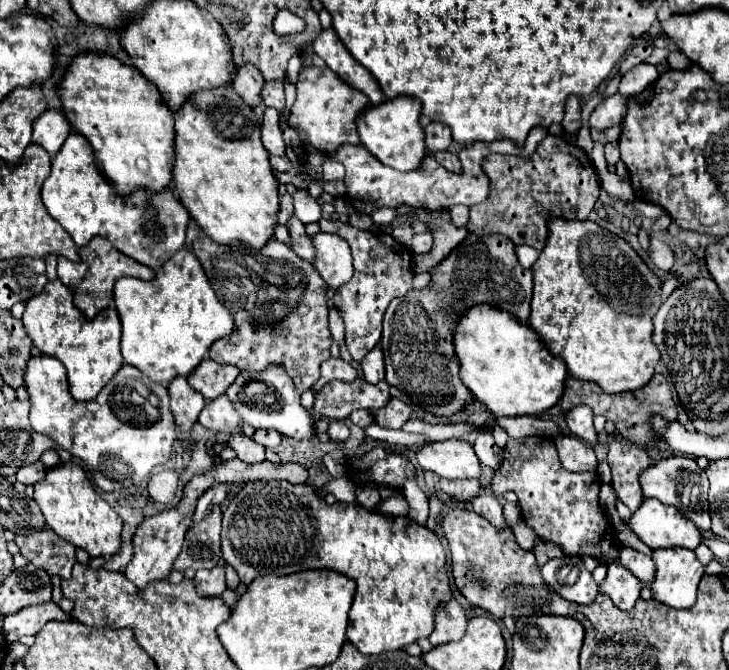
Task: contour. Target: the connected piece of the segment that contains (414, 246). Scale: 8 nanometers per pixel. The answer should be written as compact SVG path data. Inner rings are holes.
M423 233L423 235L415 235L415 237L411 239L409 249L411 249L413 255L421 255L421 253L427 253L427 251L431 249L431 245L433 245L431 233Z

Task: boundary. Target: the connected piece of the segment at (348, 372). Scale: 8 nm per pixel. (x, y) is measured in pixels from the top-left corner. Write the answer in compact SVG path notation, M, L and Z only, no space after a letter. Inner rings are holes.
M341 357L339 359L329 359L325 363L321 363L321 379L317 381L317 384L312 386L312 390L318 392L321 387L333 379L339 379L339 381L353 381L357 377L357 371L347 363L343 361Z

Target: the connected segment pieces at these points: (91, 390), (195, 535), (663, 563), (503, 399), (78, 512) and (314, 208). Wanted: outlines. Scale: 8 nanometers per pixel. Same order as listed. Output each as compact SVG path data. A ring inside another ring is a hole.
M57 279L45 285L41 295L35 295L27 301L27 309L23 313L23 325L29 333L33 345L55 359L59 359L67 369L67 379L71 387L71 395L77 401L91 401L105 387L105 383L121 369L121 321L117 309L109 305L105 311L97 313L93 319L85 319L77 305L73 303L71 291Z
M217 505L201 523L191 525L173 569L185 571L187 567L191 567L197 571L217 565L221 561L219 533L221 533L221 507Z
M673 547L673 549L661 549L661 551L653 551L653 561L655 561L655 579L651 583L651 593L653 599L657 599L659 603L665 603L673 609L689 609L695 603L697 597L697 585L701 575L705 573L701 561L695 557L693 551L683 549L683 547Z
M487 303L469 307L465 313L461 313L459 321L455 323L453 345L455 345L459 365L461 365L459 369L461 381L497 417L539 415L545 409L553 407L563 395L565 377L567 377L565 363L549 353L543 339L527 323L513 319L513 315L509 315L507 311L497 311L495 307L489 307Z
M37 461L33 465L19 467L15 477L17 477L17 481L21 481L25 485L33 485L35 503L39 505L39 509L45 517L45 523L59 537L73 543L75 547L85 549L91 557L111 557L111 555L119 553L123 521L109 507L109 503L101 499L101 495L87 481L85 471L79 471L79 467L75 463L61 463L53 469L47 469L47 475L45 475L45 465L41 461Z
M298 190L293 195L293 201L295 201L295 215L303 223L318 222L322 218L320 204L309 195L307 190Z

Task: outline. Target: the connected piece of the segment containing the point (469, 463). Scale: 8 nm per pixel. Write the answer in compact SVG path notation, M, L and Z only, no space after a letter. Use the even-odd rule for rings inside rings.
M447 439L425 443L417 449L417 463L425 471L433 471L439 477L479 477L481 463L471 447L463 439Z

